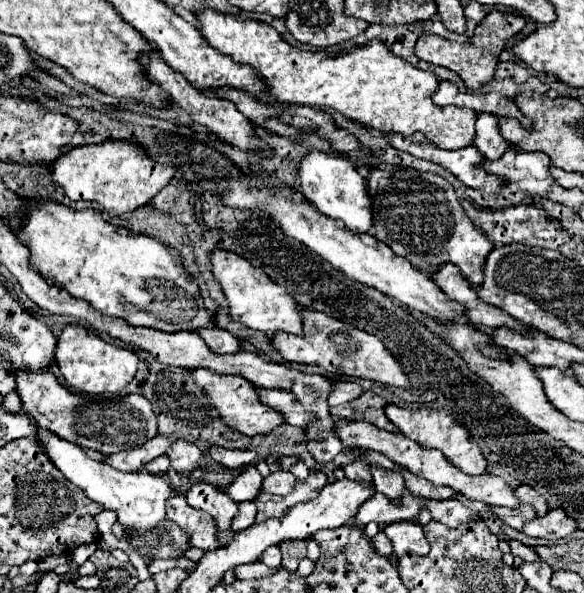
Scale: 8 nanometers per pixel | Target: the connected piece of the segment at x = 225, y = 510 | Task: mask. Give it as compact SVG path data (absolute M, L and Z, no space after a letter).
M205 482L193 484L187 490L185 498L189 506L199 508L215 518L219 530L219 546L225 546L225 542L233 538L233 532L229 528L231 528L231 518L239 512L239 502L235 502L227 492L221 492Z

